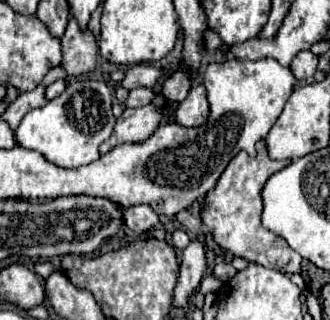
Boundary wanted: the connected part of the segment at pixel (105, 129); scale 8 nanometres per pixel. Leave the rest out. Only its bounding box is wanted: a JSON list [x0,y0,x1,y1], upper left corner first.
[16,81,114,169]

